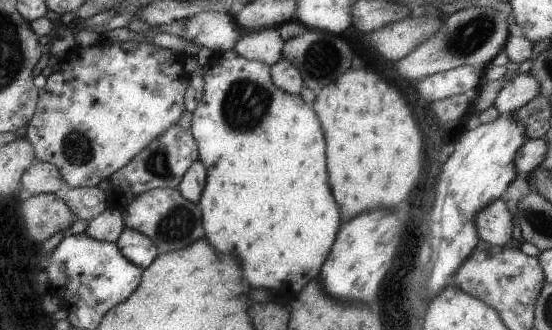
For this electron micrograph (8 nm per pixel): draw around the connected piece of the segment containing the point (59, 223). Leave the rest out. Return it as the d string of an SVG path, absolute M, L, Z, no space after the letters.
M55 193L32 195L22 201L20 210L29 236L41 244L57 232L67 233L73 224L74 212Z

